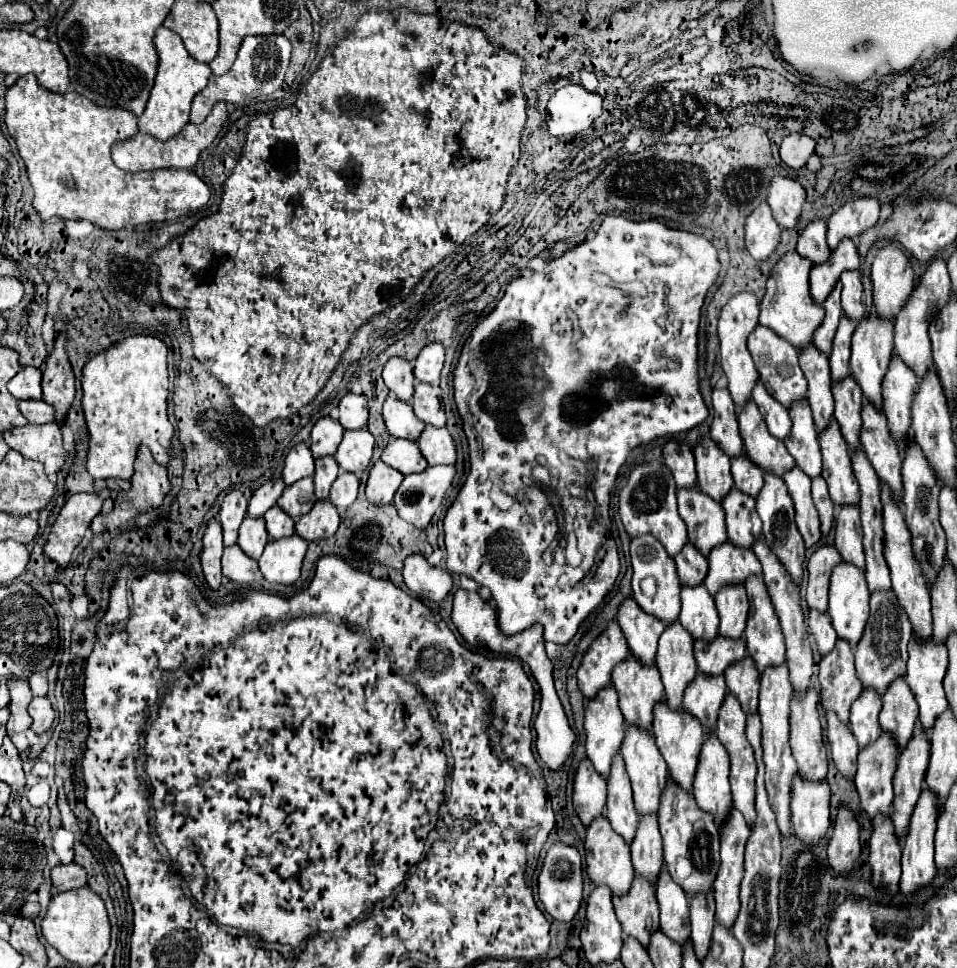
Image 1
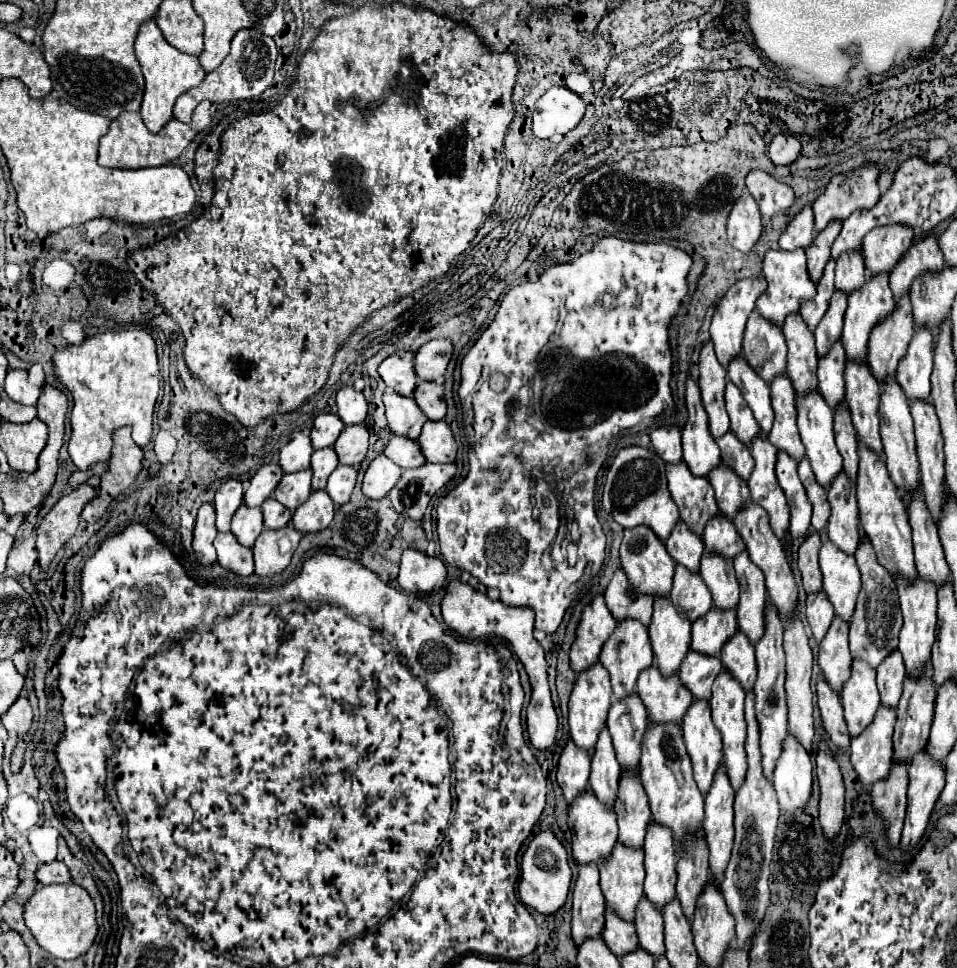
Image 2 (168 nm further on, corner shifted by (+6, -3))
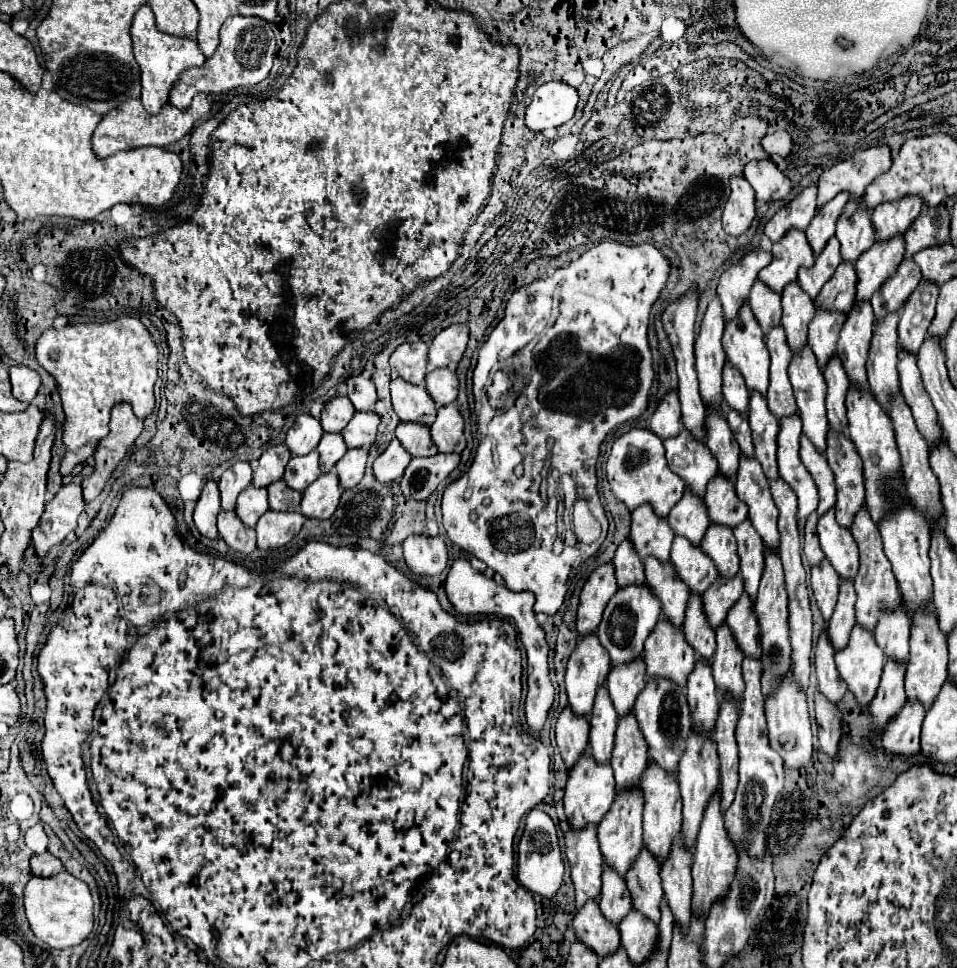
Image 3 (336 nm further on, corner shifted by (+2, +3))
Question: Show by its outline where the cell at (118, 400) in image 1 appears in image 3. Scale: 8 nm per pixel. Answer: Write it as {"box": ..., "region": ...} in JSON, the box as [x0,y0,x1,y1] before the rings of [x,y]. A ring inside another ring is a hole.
{"box":[35,316,159,450],"region":[[[123,316],[113,322],[103,324],[69,324],[61,330],[49,328],[41,334],[35,344],[39,364],[55,378],[63,410],[65,410],[65,424],[63,424],[63,442],[69,450],[79,450],[91,440],[103,440],[109,434],[109,412],[117,404],[131,404],[133,412],[139,420],[145,420],[155,408],[153,384],[157,380],[157,360],[159,350],[153,342],[149,330],[141,324],[141,320]]]}

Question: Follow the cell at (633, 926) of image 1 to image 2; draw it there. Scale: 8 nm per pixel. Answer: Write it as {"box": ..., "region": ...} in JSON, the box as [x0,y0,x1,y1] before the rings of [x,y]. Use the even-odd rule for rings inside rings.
{"box":[599,842,643,920],"region":[[[617,842],[607,860],[599,862],[599,872],[607,904],[623,920],[633,920],[637,902],[643,896],[643,848],[629,848]]]}

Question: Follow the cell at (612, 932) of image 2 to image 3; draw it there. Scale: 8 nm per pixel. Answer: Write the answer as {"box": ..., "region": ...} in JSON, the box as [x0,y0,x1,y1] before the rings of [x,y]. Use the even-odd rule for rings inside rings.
{"box":[599,868,633,926],"region":[[[611,868],[603,870],[603,888],[601,888],[599,908],[603,916],[615,926],[619,926],[623,916],[627,916],[633,910],[631,894],[627,894],[625,880],[617,876]]]}

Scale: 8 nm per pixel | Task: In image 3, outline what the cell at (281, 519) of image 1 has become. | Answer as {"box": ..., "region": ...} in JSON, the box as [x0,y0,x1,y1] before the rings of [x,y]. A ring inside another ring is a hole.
{"box":[267,480,301,512],"region":[[[283,480],[267,486],[267,492],[269,492],[269,508],[271,510],[279,510],[279,512],[297,512],[299,510],[301,494],[291,490]]]}

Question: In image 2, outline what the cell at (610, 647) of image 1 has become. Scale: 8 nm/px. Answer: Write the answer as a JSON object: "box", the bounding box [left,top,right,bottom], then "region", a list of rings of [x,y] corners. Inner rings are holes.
{"box":[571,594,615,672],"region":[[[597,594],[589,604],[583,606],[581,622],[575,632],[575,642],[571,646],[571,668],[581,672],[599,660],[603,640],[611,636],[615,628],[615,618],[609,612],[603,594]]]}

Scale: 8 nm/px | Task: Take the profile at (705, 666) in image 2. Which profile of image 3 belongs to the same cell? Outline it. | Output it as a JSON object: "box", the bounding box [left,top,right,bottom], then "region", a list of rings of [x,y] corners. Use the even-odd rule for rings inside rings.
{"box":[683,596,715,660],"region":[[[699,596],[689,598],[687,606],[687,616],[683,624],[683,634],[689,646],[695,650],[697,658],[701,660],[711,660],[715,654],[715,630],[707,626],[705,614],[703,614],[703,602]]]}

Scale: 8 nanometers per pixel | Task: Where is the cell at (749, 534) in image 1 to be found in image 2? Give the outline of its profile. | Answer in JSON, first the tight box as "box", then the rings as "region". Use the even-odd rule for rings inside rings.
{"box":[707,462,749,518],"region":[[[723,462],[715,470],[711,470],[707,478],[715,488],[719,512],[723,512],[727,518],[733,518],[749,498],[747,484],[733,472],[731,466]]]}

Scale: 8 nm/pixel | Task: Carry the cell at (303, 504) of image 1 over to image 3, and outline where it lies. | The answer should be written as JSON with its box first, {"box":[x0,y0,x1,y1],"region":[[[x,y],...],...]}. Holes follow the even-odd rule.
{"box":[283,450,319,492],"region":[[[317,450],[309,452],[307,456],[293,456],[287,464],[283,480],[287,482],[289,488],[303,492],[311,482],[319,478],[319,454]]]}

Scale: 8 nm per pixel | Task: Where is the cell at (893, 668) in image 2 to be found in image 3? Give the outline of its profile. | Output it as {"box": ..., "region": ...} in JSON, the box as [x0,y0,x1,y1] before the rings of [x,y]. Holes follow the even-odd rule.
{"box":[875,608,911,662],"region":[[[899,608],[897,612],[883,614],[875,628],[875,642],[879,642],[879,648],[885,652],[887,660],[895,662],[907,662],[909,658],[909,630],[911,622],[907,618],[907,612]]]}

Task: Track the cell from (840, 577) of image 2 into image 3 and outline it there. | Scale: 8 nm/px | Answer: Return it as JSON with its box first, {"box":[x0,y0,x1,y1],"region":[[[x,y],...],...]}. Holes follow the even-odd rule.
{"box":[817,510,859,580],"region":[[[835,510],[819,518],[817,534],[825,558],[831,562],[841,580],[853,580],[859,572],[859,552],[851,532],[835,522]]]}

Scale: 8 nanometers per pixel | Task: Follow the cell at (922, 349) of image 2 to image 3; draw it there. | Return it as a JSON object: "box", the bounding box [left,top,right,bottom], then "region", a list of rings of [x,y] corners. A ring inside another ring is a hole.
{"box":[899,282,939,356],"region":[[[919,282],[911,298],[905,302],[899,320],[899,346],[901,350],[911,350],[917,356],[919,346],[927,338],[927,328],[935,318],[939,288],[931,282]]]}

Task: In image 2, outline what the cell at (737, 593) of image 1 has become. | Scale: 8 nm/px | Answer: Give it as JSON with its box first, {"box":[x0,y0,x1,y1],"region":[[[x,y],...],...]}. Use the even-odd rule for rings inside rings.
{"box":[701,552,739,610],"region":[[[705,552],[701,556],[701,578],[713,594],[713,606],[721,610],[735,608],[739,602],[739,584],[733,570],[733,560],[723,560],[715,552]]]}

